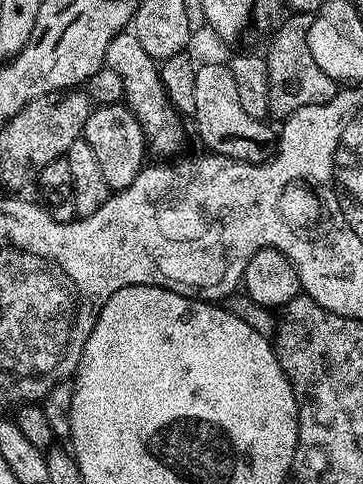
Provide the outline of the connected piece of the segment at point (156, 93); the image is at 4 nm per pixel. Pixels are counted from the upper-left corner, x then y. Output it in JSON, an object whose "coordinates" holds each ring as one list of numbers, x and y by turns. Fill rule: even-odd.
{"coordinates":[[124,30,113,37,105,50,103,63,113,70,113,74,117,74,117,78,123,80,122,99,135,115,142,135,149,141,150,151,152,148,159,158,174,157,178,153,175,151,178,150,179,143,183,140,183,128,179,125,181,116,163,92,157,62,149,54,145,54,141,44,137,42,134,31]]}

